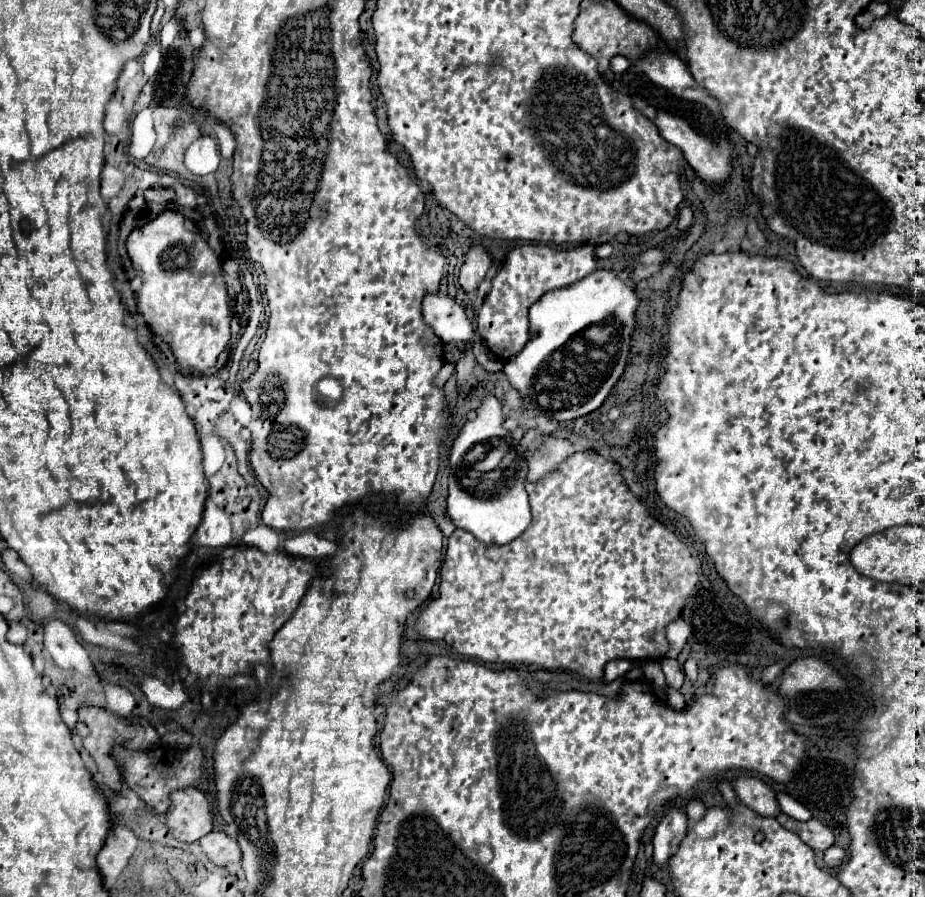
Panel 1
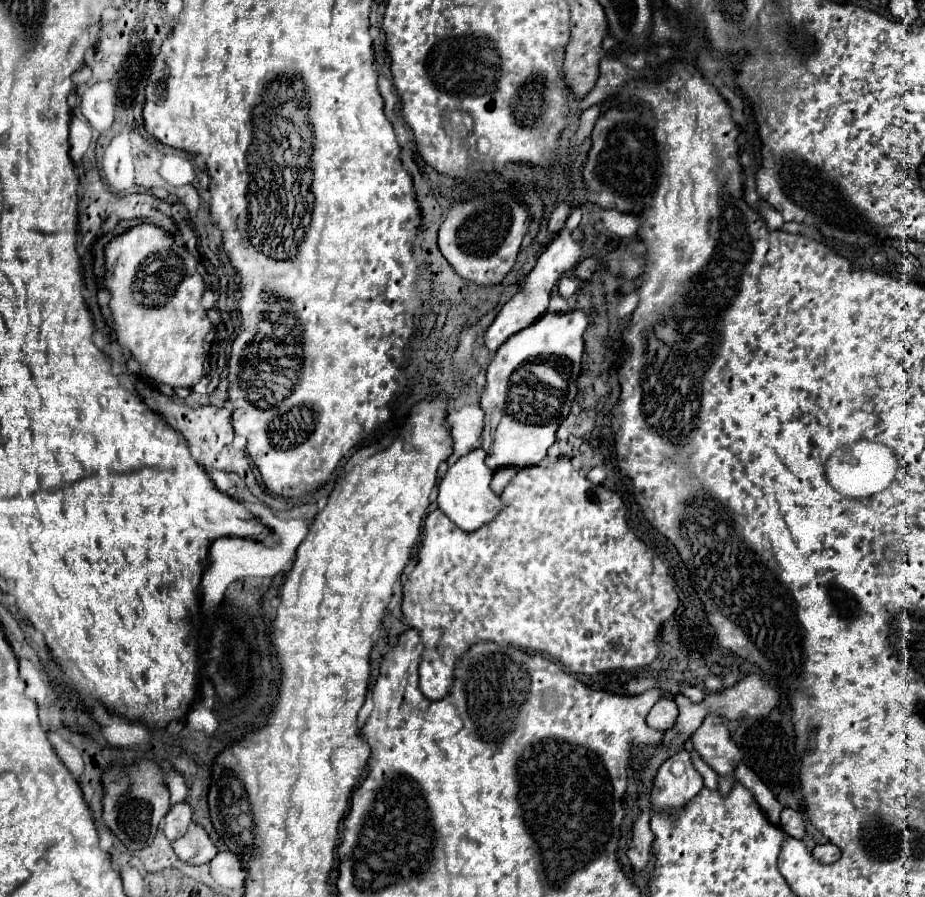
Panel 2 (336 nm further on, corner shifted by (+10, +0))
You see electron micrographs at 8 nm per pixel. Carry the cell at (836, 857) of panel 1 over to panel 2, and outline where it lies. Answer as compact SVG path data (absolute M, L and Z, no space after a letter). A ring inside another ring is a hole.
M822 844L822 846L816 846L812 850L812 856L822 864L832 864L840 858L840 848L834 844Z

